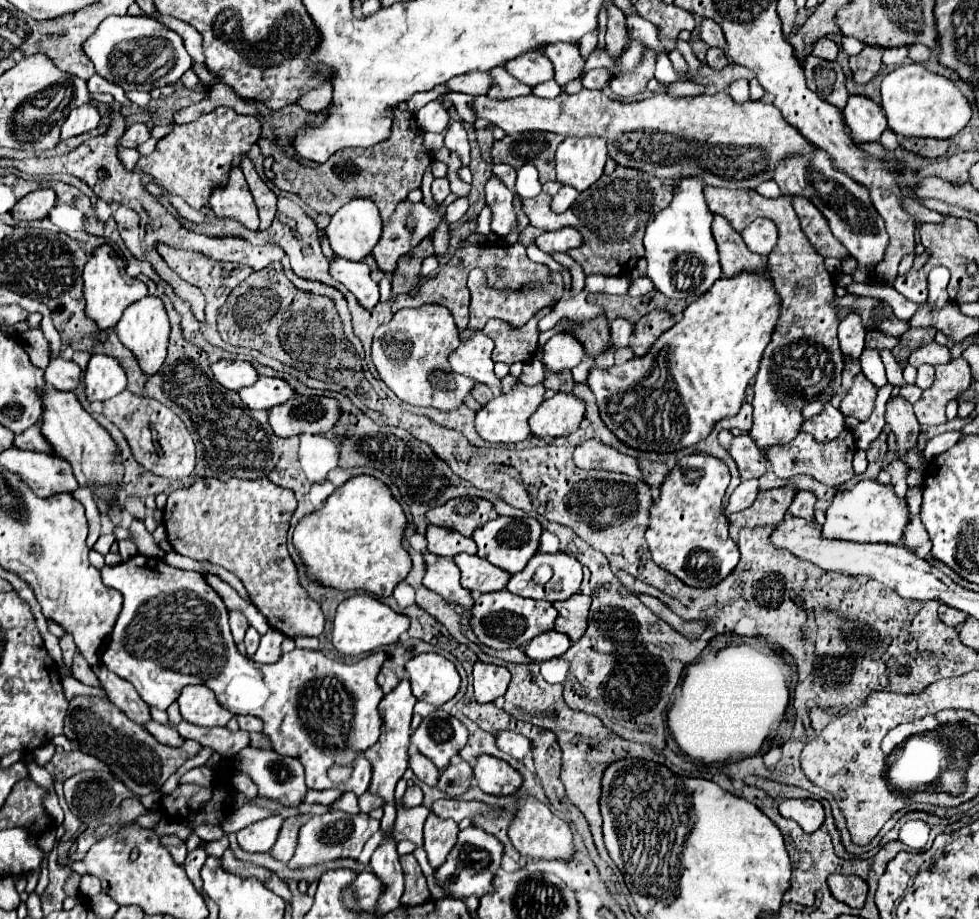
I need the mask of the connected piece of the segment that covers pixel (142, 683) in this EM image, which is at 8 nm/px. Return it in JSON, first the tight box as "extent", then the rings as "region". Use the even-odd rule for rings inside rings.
{"extent":[101,555,385,797],"region":[[[135,555],[125,563],[113,567],[105,565],[101,569],[101,577],[107,587],[123,595],[123,609],[101,661],[109,671],[129,681],[149,707],[165,711],[173,701],[177,701],[185,685],[207,685],[213,689],[219,705],[229,709],[233,715],[253,715],[263,721],[261,733],[269,739],[271,749],[281,755],[295,757],[303,763],[309,789],[341,789],[353,791],[357,797],[369,789],[371,763],[363,751],[377,743],[383,723],[377,709],[379,701],[383,699],[383,691],[377,685],[377,673],[381,671],[385,653],[371,653],[359,663],[345,665],[325,657],[321,651],[293,649],[291,653],[283,653],[279,663],[259,665],[237,651],[229,629],[227,607],[223,605],[221,597],[205,583],[201,573],[173,569],[163,559]],[[335,763],[353,765],[351,777],[347,781],[335,783],[327,777],[329,767]]]}

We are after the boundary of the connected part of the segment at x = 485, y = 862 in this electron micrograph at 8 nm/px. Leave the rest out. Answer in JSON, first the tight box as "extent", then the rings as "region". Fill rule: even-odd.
{"extent":[435,825,503,899],"region":[[[471,825],[463,831],[459,831],[459,839],[457,839],[453,851],[449,853],[447,861],[435,871],[435,879],[455,899],[469,897],[469,895],[483,897],[485,893],[489,893],[493,889],[491,881],[493,881],[495,871],[501,865],[501,855],[503,855],[503,845],[499,843],[499,839],[485,833],[481,827]]]}

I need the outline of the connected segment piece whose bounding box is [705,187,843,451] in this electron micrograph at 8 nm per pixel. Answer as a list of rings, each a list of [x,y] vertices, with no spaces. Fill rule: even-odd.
[[[705,187],[705,197],[709,209],[725,217],[737,231],[743,231],[757,217],[771,219],[779,231],[779,243],[767,259],[767,273],[779,295],[781,313],[755,377],[753,427],[749,437],[757,443],[757,447],[761,447],[761,451],[773,445],[787,445],[801,431],[801,421],[821,413],[825,403],[829,403],[841,387],[843,355],[837,345],[839,319],[835,307],[831,305],[835,299],[833,277],[825,271],[823,257],[815,253],[801,231],[791,197],[785,195],[779,199],[767,199],[751,189],[719,187]],[[767,371],[777,373],[775,377],[769,377]]]

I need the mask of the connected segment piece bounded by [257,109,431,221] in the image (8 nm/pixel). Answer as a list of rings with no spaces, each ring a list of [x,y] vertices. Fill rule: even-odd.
[[[395,109],[389,141],[383,141],[383,143],[379,143],[375,147],[367,147],[367,149],[361,149],[361,147],[341,149],[341,151],[333,153],[321,165],[315,165],[309,161],[299,161],[297,157],[289,155],[277,143],[277,135],[273,133],[271,123],[261,115],[257,115],[257,119],[261,121],[261,137],[259,137],[257,145],[261,147],[263,157],[269,157],[269,155],[273,157],[273,167],[271,167],[275,173],[275,177],[271,179],[273,185],[279,187],[281,191],[299,195],[317,213],[333,215],[347,201],[357,199],[357,197],[367,197],[377,205],[381,219],[389,221],[397,203],[407,199],[407,193],[411,189],[421,187],[423,173],[431,161],[429,151],[423,145],[423,131],[417,127],[415,115],[411,111]]]

